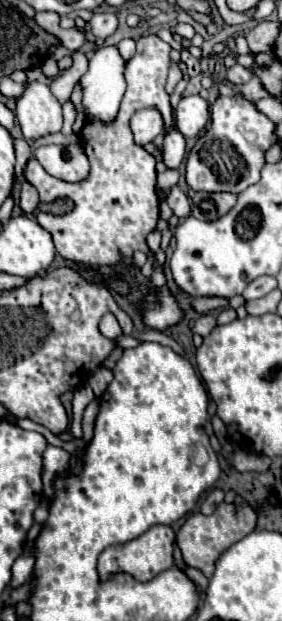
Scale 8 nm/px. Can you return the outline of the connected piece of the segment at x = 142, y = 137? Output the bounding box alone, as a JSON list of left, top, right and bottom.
[131,108,165,144]

